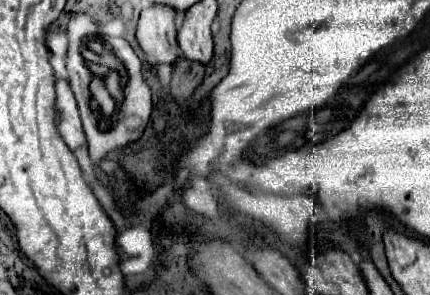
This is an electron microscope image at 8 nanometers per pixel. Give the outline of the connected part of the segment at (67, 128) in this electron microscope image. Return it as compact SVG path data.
M55 76L55 92L57 92L57 130L65 144L75 150L77 146L85 144L85 134L79 120L79 110L73 98L73 92L65 78Z

